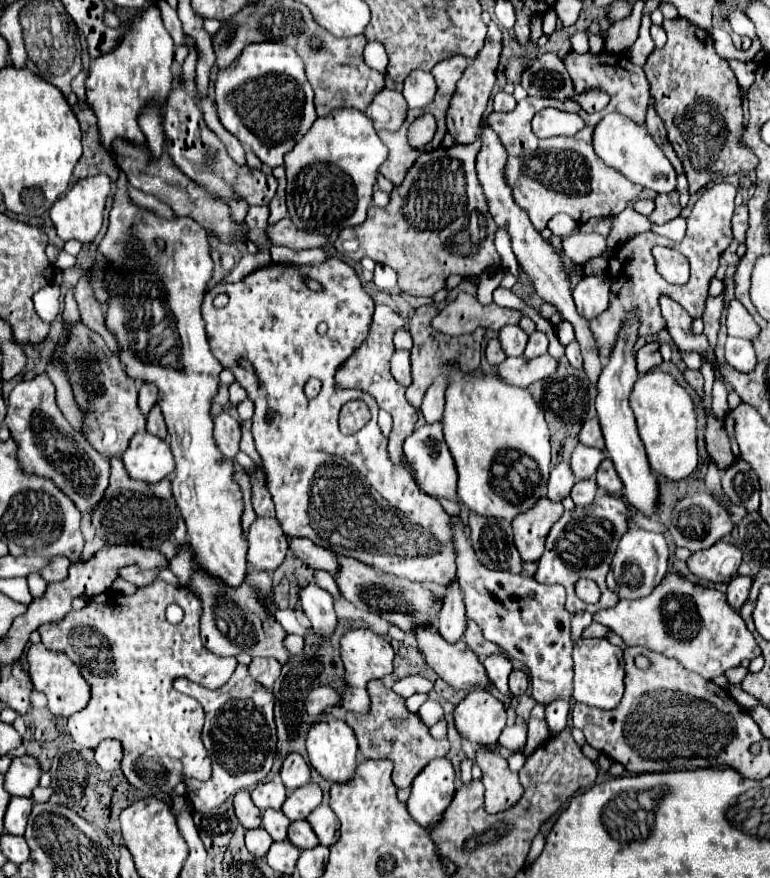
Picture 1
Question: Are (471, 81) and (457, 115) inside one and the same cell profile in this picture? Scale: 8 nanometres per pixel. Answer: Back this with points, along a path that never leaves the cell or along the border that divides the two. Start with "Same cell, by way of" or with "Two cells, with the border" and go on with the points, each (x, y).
Same cell, by way of (469, 100)

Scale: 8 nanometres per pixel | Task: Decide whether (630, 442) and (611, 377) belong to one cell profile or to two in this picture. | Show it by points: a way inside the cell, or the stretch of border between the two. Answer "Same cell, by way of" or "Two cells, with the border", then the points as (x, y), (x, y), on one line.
Same cell, by way of (609, 410)

